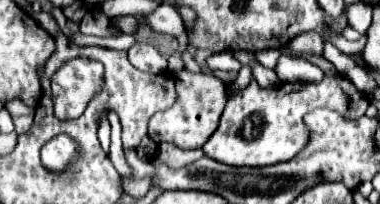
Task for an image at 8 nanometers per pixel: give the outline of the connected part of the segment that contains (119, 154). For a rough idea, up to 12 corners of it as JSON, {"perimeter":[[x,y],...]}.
{"perimeter":[[109,112],[111,148],[109,158],[119,174],[129,174],[121,144],[121,124],[115,112]]}

